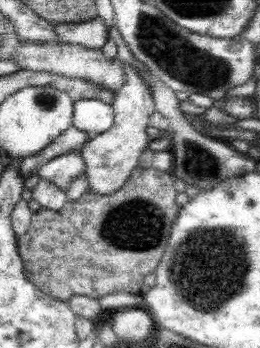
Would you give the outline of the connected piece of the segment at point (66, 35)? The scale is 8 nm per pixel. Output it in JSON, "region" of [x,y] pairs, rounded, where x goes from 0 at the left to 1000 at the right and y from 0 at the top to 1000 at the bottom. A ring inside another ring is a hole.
{"region":[[[365,55],[315,66],[208,66],[215,106],[231,124],[396,138],[412,115],[412,89],[392,57]]]}

